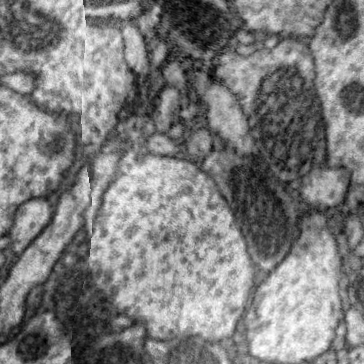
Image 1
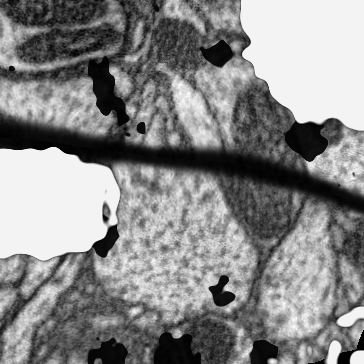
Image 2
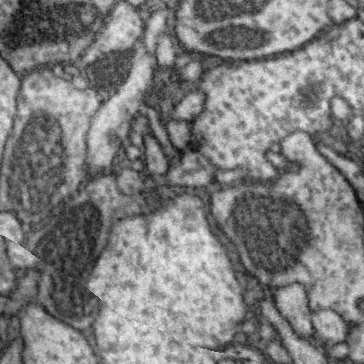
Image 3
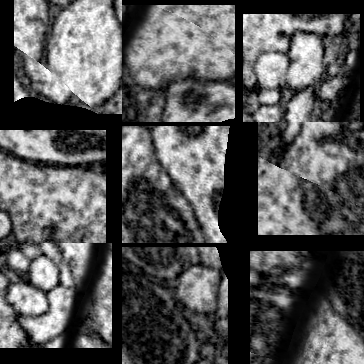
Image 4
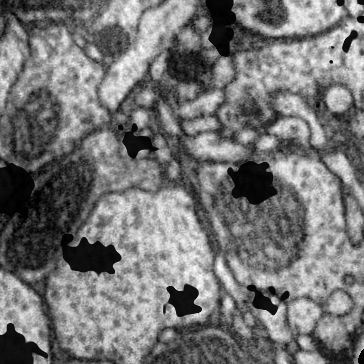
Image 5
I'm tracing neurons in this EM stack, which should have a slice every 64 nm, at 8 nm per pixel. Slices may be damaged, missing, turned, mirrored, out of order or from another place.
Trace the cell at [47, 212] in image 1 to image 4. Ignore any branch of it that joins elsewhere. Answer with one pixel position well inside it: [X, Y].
[305, 71]

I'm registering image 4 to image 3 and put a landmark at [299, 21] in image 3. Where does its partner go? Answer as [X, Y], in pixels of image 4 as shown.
[20, 134]

